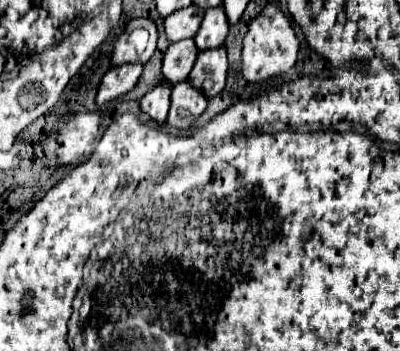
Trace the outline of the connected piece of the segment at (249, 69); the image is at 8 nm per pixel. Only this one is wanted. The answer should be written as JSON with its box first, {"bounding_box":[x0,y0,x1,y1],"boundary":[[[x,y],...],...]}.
{"bounding_box":[242,4,298,84],"boundary":[[[268,4],[262,10],[262,14],[256,20],[252,20],[250,30],[244,38],[242,78],[246,84],[264,84],[270,78],[288,72],[296,64],[296,54],[298,54],[298,38],[292,30],[292,24],[276,4]]]}

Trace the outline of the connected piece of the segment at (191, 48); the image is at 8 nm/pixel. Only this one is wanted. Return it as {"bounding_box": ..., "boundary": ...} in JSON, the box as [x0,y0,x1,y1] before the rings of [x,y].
{"bounding_box":[162,40,198,84],"boundary":[[[180,40],[168,46],[162,62],[162,76],[168,84],[178,84],[184,82],[194,66],[194,60],[198,56],[198,48],[194,40]]]}

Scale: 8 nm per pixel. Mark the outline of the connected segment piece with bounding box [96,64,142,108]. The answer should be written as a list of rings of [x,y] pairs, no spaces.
[[[130,64],[130,66],[116,66],[108,70],[100,82],[96,106],[102,108],[104,104],[128,94],[138,84],[138,78],[142,74],[142,64]]]

